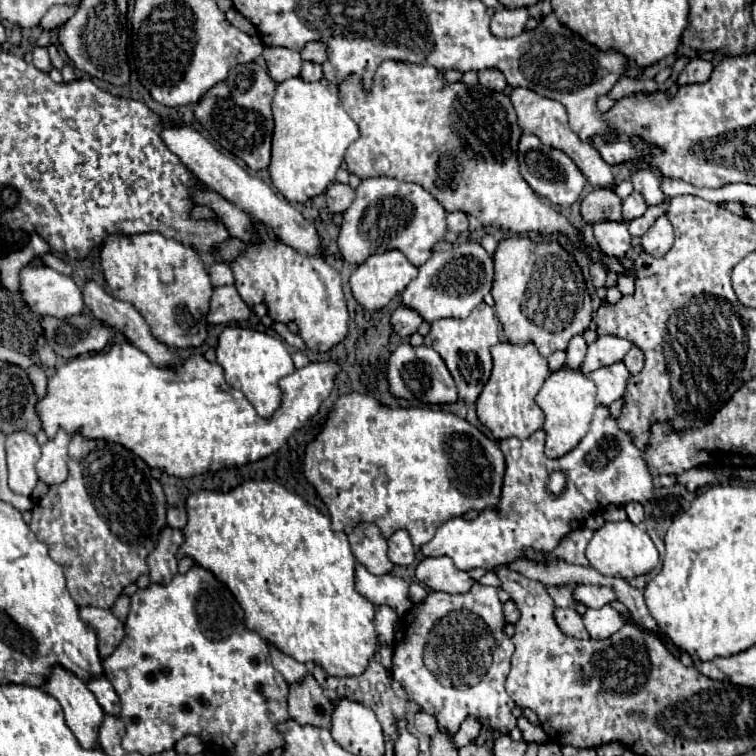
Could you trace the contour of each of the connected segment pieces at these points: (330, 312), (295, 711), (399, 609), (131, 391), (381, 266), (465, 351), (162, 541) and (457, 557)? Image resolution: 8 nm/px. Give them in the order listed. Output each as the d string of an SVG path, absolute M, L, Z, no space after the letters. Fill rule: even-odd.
M258 225L262 243L248 243L248 251L240 255L230 267L236 277L236 289L244 303L268 305L268 313L274 321L296 321L300 327L300 337L306 341L310 351L328 351L348 335L348 309L344 303L342 281L338 271L334 271L322 257L304 257L292 247L280 243L268 227Z
M306 673L302 681L290 685L288 713L300 725L314 725L314 727L330 729L332 701L324 697L322 687L316 683L316 679L310 673Z
M364 565L356 567L356 589L374 605L388 605L402 617L410 611L412 601L408 597L408 583L392 573L372 575Z
M130 341L114 343L108 353L76 357L72 363L64 363L48 379L48 395L38 401L36 411L42 421L42 429L48 439L58 429L74 435L82 431L86 439L108 439L134 451L148 467L158 467L172 477L188 479L204 471L220 471L226 467L242 467L264 459L278 451L294 431L302 429L320 409L322 401L334 387L334 377L340 371L338 363L310 363L294 373L282 377L278 387L282 391L282 403L272 417L264 419L256 413L252 403L242 391L232 389L224 379L224 369L218 363L208 361L202 355L190 355L176 367L156 367L150 357Z
M386 251L386 253L372 255L362 265L358 265L358 269L350 277L350 287L352 287L352 293L354 293L356 301L364 309L374 311L374 309L386 307L416 277L416 273L418 273L418 269L406 259L404 253L400 253L400 251Z
M480 303L466 319L440 319L432 323L430 333L424 337L424 345L432 347L444 359L448 371L452 373L460 399L464 403L474 403L486 385L492 371L490 347L498 343L498 319L494 309L486 303Z
M166 525L160 531L154 551L146 557L148 577L152 583L168 583L178 573L176 553L182 543L184 543L182 529L172 529Z
M598 405L590 431L586 437L572 449L568 455L560 459L548 459L544 455L544 439L546 433L540 429L528 439L520 441L516 437L500 441L500 449L506 457L506 475L504 475L504 485L502 485L502 501L500 501L500 511L494 513L492 509L482 511L474 521L466 521L462 517L450 519L444 525L438 527L436 535L432 541L428 541L422 547L422 553L426 557L440 557L446 555L454 561L456 567L462 571L470 571L474 567L482 567L486 571L494 569L496 565L510 563L512 559L524 555L526 549L534 551L552 551L570 531L582 527L586 519L598 511L602 511L608 505L626 505L630 501L646 503L654 495L654 477L644 461L644 453L632 443L630 433L622 431L616 423L616 419L610 415L606 405ZM554 471L562 471L566 477L566 485L560 493L548 491L548 481Z

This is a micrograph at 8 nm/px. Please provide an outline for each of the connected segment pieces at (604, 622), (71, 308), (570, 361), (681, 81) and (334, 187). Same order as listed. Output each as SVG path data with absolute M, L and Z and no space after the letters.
M604 605L600 609L586 609L582 619L592 639L608 639L624 625L620 613L612 605Z
M26 265L20 271L20 291L30 311L42 317L70 317L84 307L80 287L52 267Z
M582 335L572 337L572 341L568 343L568 349L566 349L566 355L568 355L566 365L568 365L570 369L574 369L574 371L580 369L582 361L584 361L584 355L586 355L586 347L588 347L588 345L586 345L586 341L584 341Z
M692 59L686 69L678 77L678 85L690 85L690 83L704 83L712 73L712 63L704 59Z
M334 181L328 191L326 191L326 203L328 203L328 209L332 213L344 213L350 203L354 201L354 189L350 185L344 185L344 183L338 183Z

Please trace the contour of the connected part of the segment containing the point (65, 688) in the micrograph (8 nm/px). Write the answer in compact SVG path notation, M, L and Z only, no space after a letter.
M52 665L44 691L60 701L66 723L76 739L80 739L84 747L96 747L96 731L100 727L100 719L104 719L104 711L86 683L62 665Z

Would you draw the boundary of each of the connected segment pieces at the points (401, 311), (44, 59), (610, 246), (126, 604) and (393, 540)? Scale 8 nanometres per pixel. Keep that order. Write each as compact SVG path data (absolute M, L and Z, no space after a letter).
M400 305L390 317L390 325L398 337L410 337L412 333L418 331L422 321L424 319L414 309L408 309L404 305Z
M34 47L32 55L34 55L34 65L36 67L40 67L42 71L50 71L52 63L50 63L50 57L48 57L48 53L46 53L44 47Z
M624 221L620 223L596 223L594 225L594 237L598 241L598 247L602 253L612 255L612 257L626 257L626 253L632 249L630 245L630 233Z
M120 595L118 599L116 599L116 603L112 605L112 609L110 609L122 623L126 623L126 617L128 617L128 611L130 611L130 597L128 595Z
M398 529L392 533L392 537L388 539L388 559L394 565L410 565L414 563L416 557L416 549L410 541L410 535L406 529Z

